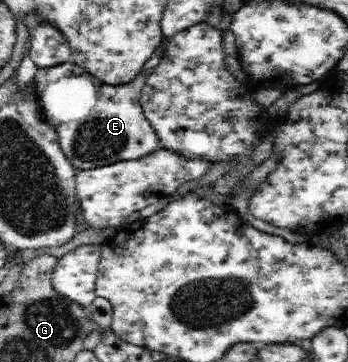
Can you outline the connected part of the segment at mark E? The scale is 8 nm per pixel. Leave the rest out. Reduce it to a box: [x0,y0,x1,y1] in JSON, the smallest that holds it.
[33,42,164,171]

